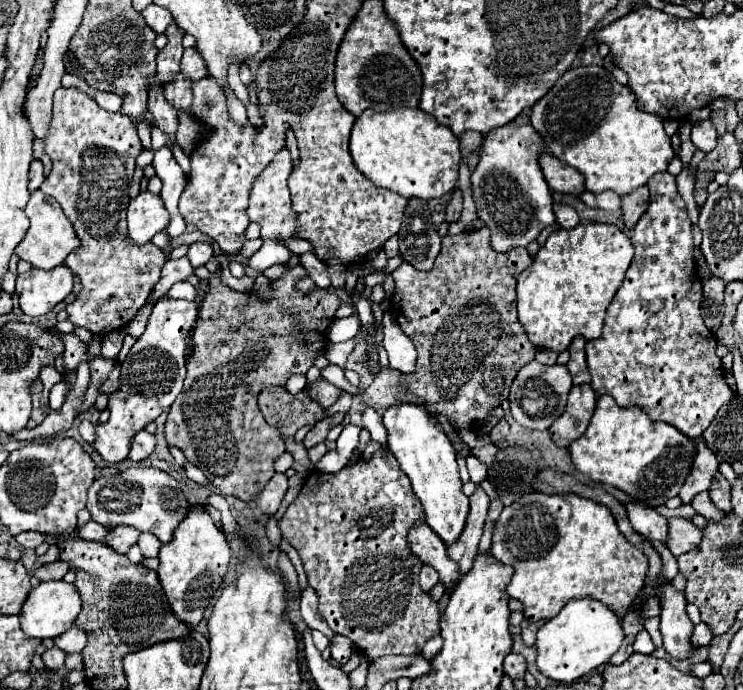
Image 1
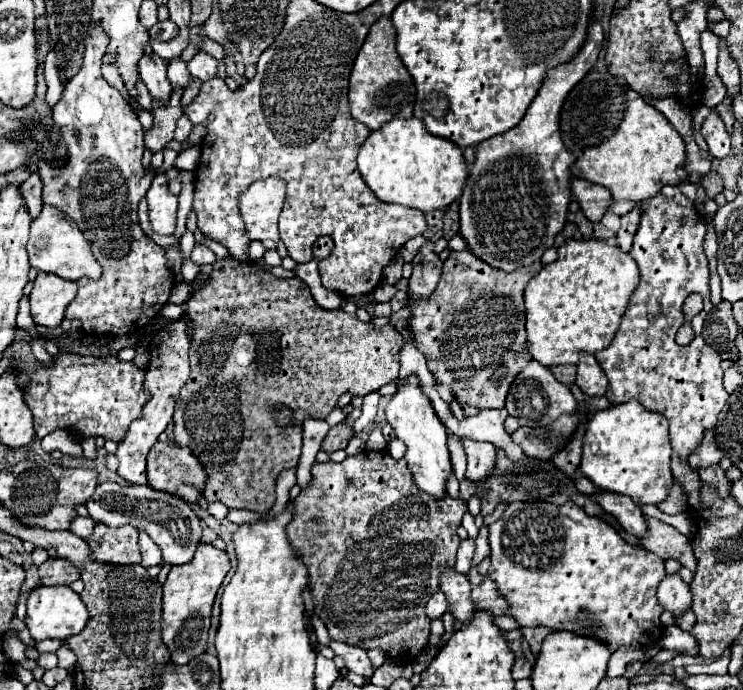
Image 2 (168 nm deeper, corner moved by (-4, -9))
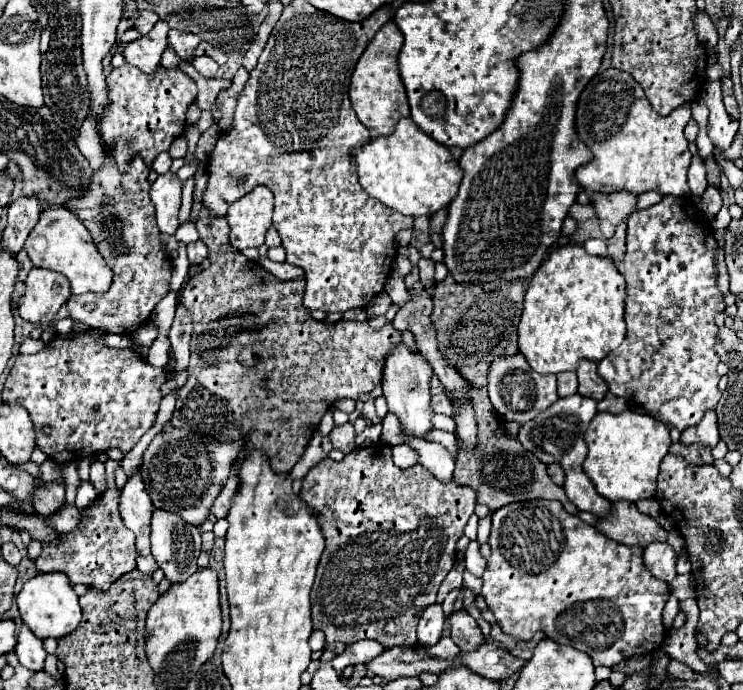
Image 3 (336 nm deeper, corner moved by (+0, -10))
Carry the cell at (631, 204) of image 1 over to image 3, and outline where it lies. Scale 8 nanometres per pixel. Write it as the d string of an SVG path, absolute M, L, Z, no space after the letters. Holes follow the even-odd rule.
M622 221L618 227L616 227L616 233L612 239L608 239L608 257L614 261L614 263L620 263L622 257L626 253L626 223Z

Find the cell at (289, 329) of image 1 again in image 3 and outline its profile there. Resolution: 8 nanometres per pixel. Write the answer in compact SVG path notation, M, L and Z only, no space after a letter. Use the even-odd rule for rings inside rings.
M200 211L200 217L196 221L196 227L198 227L198 233L200 233L200 239L206 243L208 247L208 261L210 261L210 267L204 269L202 273L198 273L196 277L188 279L188 283L184 285L184 289L180 291L180 303L184 305L184 309L190 311L192 315L192 321L194 321L194 331L192 331L192 339L190 339L190 365L188 365L188 381L182 389L178 389L178 395L176 395L176 409L174 409L174 415L172 415L172 425L176 429L190 429L194 433L200 433L200 435L206 435L210 439L216 439L220 443L234 443L234 441L244 441L244 445L240 447L240 453L238 453L238 459L232 463L230 467L230 477L226 481L226 485L222 487L222 491L218 493L218 497L214 499L210 511L214 517L226 517L228 515L228 509L232 505L232 497L238 493L238 487L240 487L240 467L242 467L242 461L254 451L262 451L268 455L268 461L270 461L270 467L274 473L280 473L280 475L286 475L294 465L296 461L302 457L310 437L314 435L320 419L324 417L324 413L340 399L354 399L358 401L362 393L370 393L374 387L378 387L382 383L382 371L384 371L384 361L386 357L394 351L394 347L400 345L400 333L390 325L386 323L382 329L372 329L368 325L368 321L338 321L338 323L326 323L326 321L316 321L310 317L310 311L302 305L302 295L304 295L304 279L296 279L296 281L280 281L276 279L274 275L270 275L260 263L256 261L248 261L240 251L236 251L230 241L228 241L228 233L230 233L230 227L224 219L214 219L212 215L206 215L206 211ZM244 347L250 347L254 351L254 355L258 357L256 365L254 367L246 367L238 361L238 355Z

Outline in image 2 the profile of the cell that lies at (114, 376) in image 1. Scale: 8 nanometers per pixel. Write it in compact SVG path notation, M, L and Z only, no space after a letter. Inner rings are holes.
M60 352L52 356L50 366L36 362L36 372L26 382L22 394L34 414L36 438L44 438L62 428L72 430L82 440L102 436L104 440L122 442L130 422L142 418L142 406L150 400L150 392L144 388L144 374L146 372L134 362L122 362L118 356L94 358Z

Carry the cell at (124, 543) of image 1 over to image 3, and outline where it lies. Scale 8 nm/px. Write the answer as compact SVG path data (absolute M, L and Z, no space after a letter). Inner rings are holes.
M118 489L104 491L92 507L82 511L80 525L72 533L64 533L58 545L46 545L42 555L36 559L36 567L40 573L60 571L68 575L72 585L84 583L100 587L100 591L106 591L114 579L136 569L134 533L126 529L118 515Z

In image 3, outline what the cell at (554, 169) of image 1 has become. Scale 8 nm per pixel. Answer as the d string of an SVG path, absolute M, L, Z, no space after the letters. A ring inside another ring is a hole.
M628 191L618 193L594 193L592 195L592 207L598 219L606 219L612 225L618 225L620 221L628 219L628 215L634 211L636 195L630 195Z

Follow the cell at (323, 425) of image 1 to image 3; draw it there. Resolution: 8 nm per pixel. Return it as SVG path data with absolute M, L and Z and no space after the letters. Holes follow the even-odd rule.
M344 423L340 427L334 427L328 437L330 437L334 449L338 449L342 453L354 451L354 425L352 423Z

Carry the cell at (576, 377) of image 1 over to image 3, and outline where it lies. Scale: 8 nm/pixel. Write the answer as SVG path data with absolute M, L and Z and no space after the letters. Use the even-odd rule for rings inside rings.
M582 359L582 363L576 369L578 375L578 393L584 397L592 397L596 401L604 399L604 395L608 393L606 381L598 375L596 371L596 363L590 359Z

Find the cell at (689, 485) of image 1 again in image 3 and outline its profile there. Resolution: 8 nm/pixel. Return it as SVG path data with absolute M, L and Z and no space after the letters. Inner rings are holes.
M708 411L698 425L694 425L694 427L690 427L690 429L686 429L682 433L680 441L684 445L702 445L702 447L710 447L712 449L720 441L718 425L716 425L716 413Z

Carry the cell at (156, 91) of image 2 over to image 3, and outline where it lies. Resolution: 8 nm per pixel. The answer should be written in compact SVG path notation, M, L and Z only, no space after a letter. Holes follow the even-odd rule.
M160 19L148 35L144 35L144 37L126 45L124 59L130 65L138 67L140 71L152 75L160 67L160 57L162 57L164 49L168 47L166 45L168 29L170 29L168 23L164 19Z

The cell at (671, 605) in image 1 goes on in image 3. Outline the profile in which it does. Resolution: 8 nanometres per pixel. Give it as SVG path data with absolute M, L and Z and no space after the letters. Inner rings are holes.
M650 543L650 547L644 549L644 565L664 583L672 583L676 577L676 553L668 543Z

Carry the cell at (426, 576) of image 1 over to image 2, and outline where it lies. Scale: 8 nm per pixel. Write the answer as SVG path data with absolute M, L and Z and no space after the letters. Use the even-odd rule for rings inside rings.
M436 592L436 594L428 600L428 604L426 604L426 616L428 616L430 620L442 618L446 610L448 610L448 606L446 606L446 596L444 596L442 592Z

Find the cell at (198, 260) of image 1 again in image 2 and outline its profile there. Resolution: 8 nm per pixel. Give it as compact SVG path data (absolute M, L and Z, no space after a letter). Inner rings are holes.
M196 244L190 258L196 262L196 264L212 264L216 260L214 252L206 246L206 244Z

